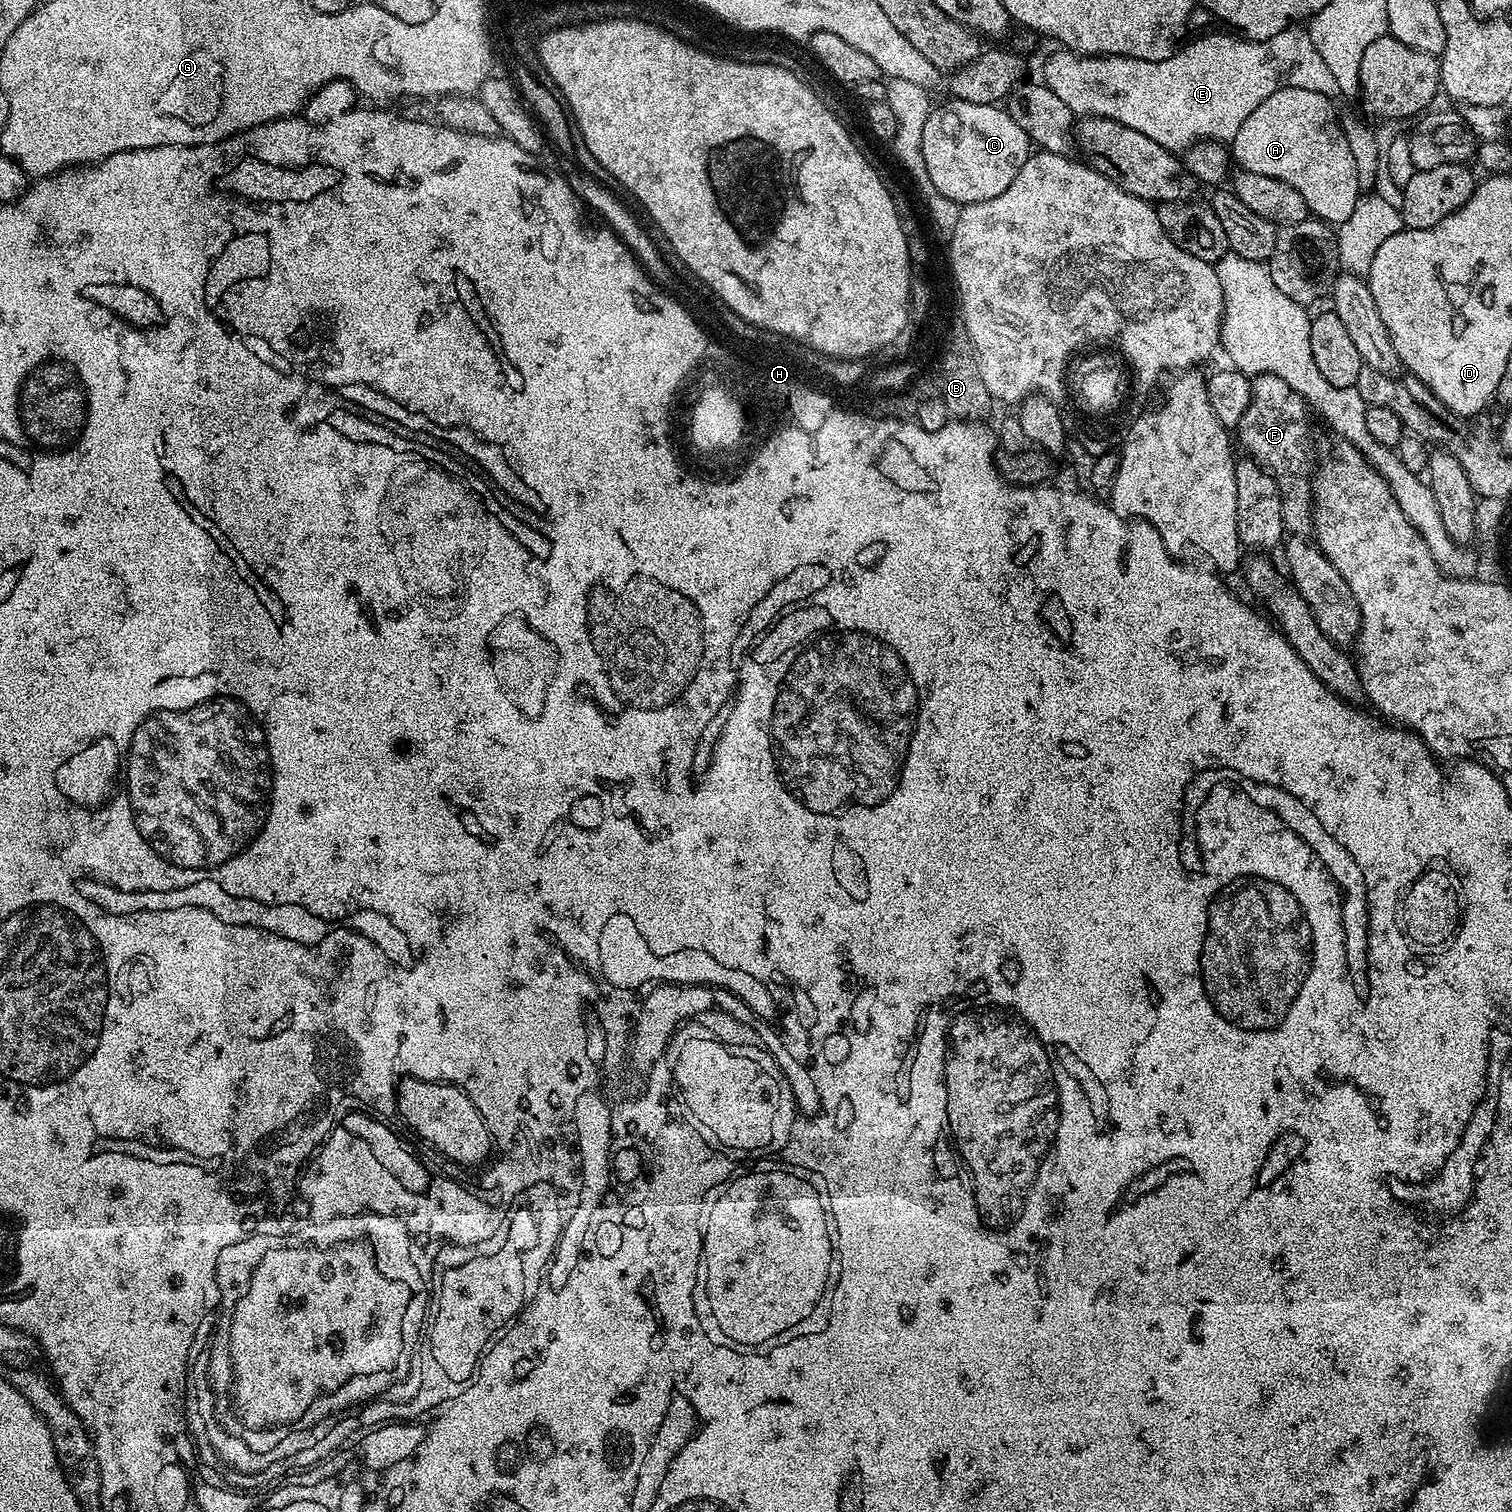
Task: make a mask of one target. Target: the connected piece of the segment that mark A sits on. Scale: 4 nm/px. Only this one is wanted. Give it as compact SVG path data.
M1283 88L1270 94L1242 122L1242 130L1230 142L1230 156L1240 163L1243 171L1266 174L1266 178L1278 178L1294 186L1306 198L1308 211L1315 219L1339 226L1350 218L1362 190L1358 186L1354 153L1350 151L1350 142L1346 142L1344 127L1332 103L1329 97L1314 90Z

